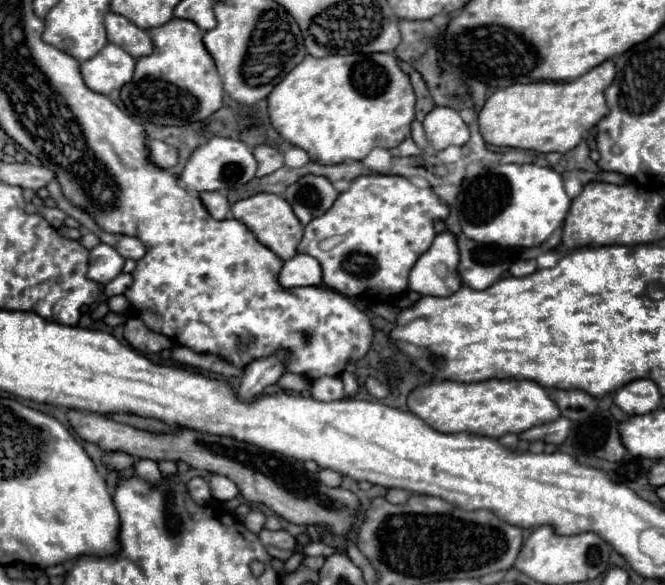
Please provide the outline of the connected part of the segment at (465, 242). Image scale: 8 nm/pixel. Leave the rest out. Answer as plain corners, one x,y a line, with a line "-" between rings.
458,236
456,242
460,250
460,262
456,272
462,284
474,290
486,290
488,286
492,286
516,258
514,250
478,244
466,236

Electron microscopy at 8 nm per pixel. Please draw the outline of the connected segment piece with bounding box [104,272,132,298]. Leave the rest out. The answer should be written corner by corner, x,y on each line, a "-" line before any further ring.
118,274
112,282
108,282
104,286
104,294
110,298
110,296
116,296
116,294
124,294
128,290
128,286
132,284
132,276
130,274

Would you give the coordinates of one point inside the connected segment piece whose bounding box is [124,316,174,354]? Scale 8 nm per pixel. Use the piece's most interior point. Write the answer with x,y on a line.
138,335

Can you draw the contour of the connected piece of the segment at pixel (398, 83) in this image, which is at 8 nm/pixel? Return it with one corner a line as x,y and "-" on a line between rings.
352,54
352,56
306,56
286,78
274,86
268,100
270,122
276,132
310,154
318,164
340,164
346,160
364,160
372,148
396,148
410,138
416,96
408,74
400,70
394,54

